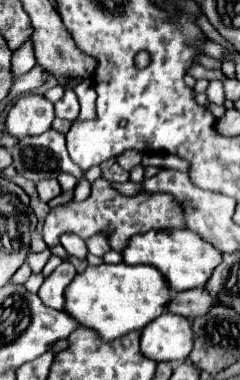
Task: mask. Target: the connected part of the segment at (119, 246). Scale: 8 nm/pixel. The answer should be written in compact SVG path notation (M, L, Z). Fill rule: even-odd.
M98 178L92 184L92 194L84 202L68 202L64 206L54 208L44 222L42 228L42 240L48 248L58 244L60 234L72 232L80 238L90 238L96 232L108 232L108 240L112 250L122 252L128 244L128 240L134 234L144 234L148 230L170 230L170 228L184 228L184 220L180 216L180 210L176 204L172 204L172 198L162 194L138 194L138 196L124 196L110 188L110 182L104 178Z

